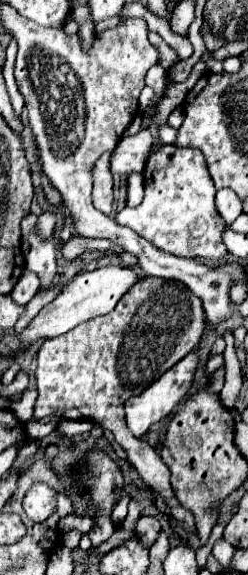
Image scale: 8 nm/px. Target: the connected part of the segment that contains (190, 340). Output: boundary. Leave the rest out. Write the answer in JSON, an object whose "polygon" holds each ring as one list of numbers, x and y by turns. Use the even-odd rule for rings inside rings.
{"polygon":[[159,277,139,279,125,293,125,297,121,297,117,307,109,315,89,319,85,323,79,323,75,329,67,331,65,335,61,335,57,339,43,341,43,345,39,349,39,367,37,367,39,397,37,397,33,417,31,417,33,421,41,421,51,413,61,411,65,415,65,419,69,419,69,421,95,421,105,431,111,431,115,435,117,443,127,451,129,461,135,465,135,469,141,475,141,479,145,481,145,485,163,497,163,501,169,509,169,515,190,532,197,530,194,515,187,509,183,509,181,503,175,499,175,493,169,483,169,467,161,461,159,453,151,445,147,445,147,441,141,441,131,435,131,431,127,429,125,417,123,417,123,405,129,397,139,395,145,387,149,387,155,379,159,379,165,371,169,371,175,363,179,363,185,355,189,355,195,349,195,345,201,339,203,327,205,327,203,317,205,317,205,313,201,307,201,299,197,299,183,283,167,281,167,279,159,279]]}

